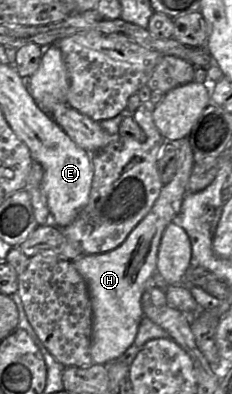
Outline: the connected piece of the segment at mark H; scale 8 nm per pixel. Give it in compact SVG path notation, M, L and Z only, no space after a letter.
M187 137L180 139L177 170L173 179L163 185L150 212L133 228L126 239L115 249L82 255L73 265L87 284L92 306L92 336L90 354L95 364L107 364L119 358L134 342L140 321L144 317L142 294L146 282L157 272L157 255L162 234L179 212L185 188L195 162Z

